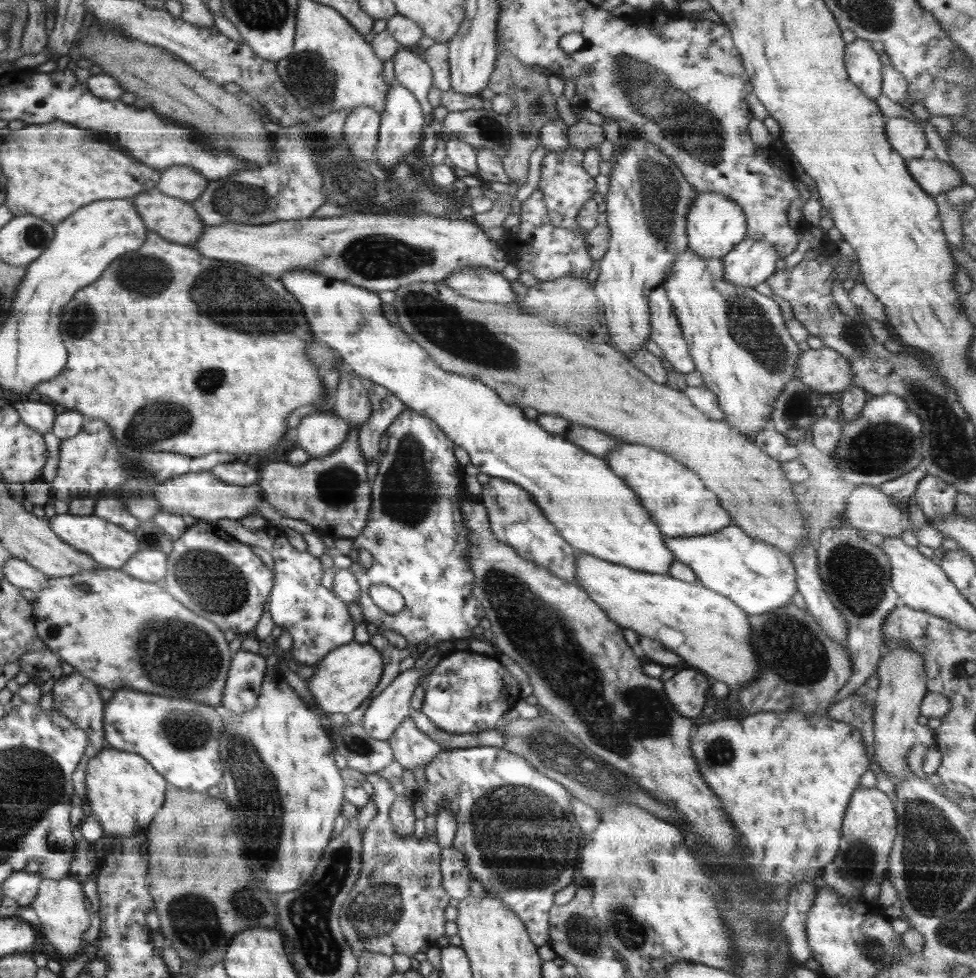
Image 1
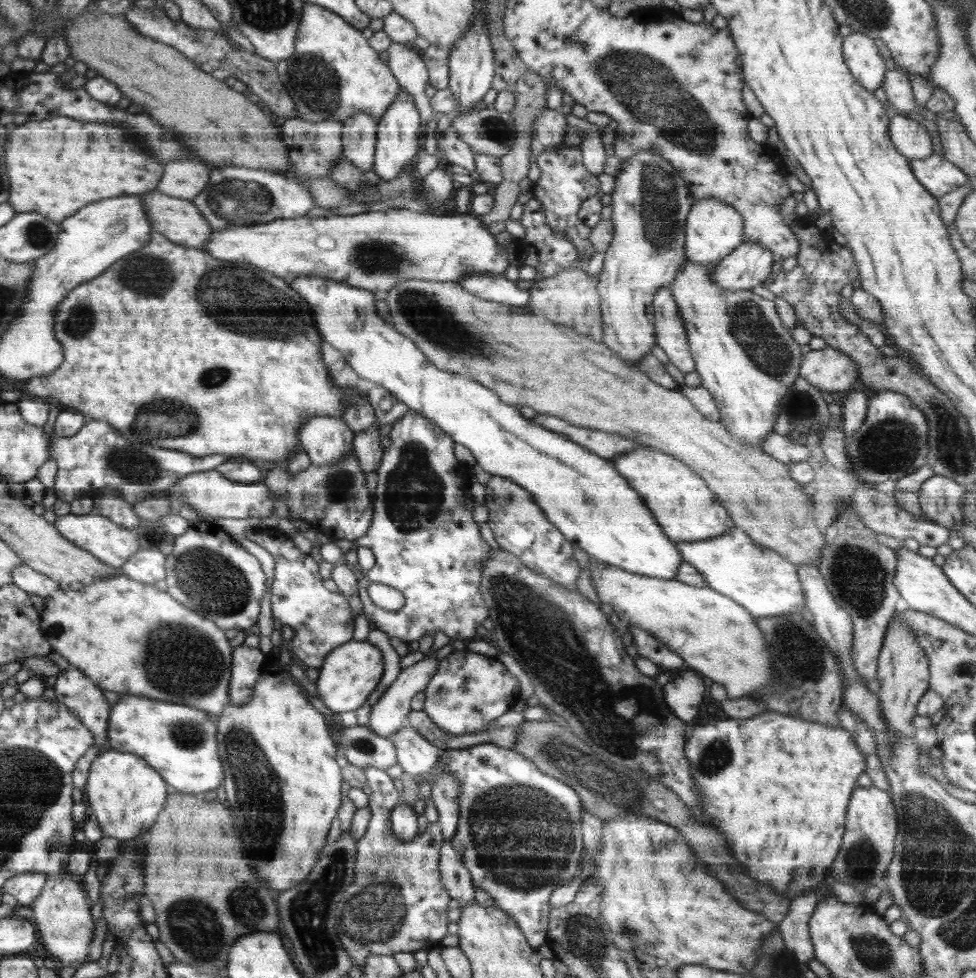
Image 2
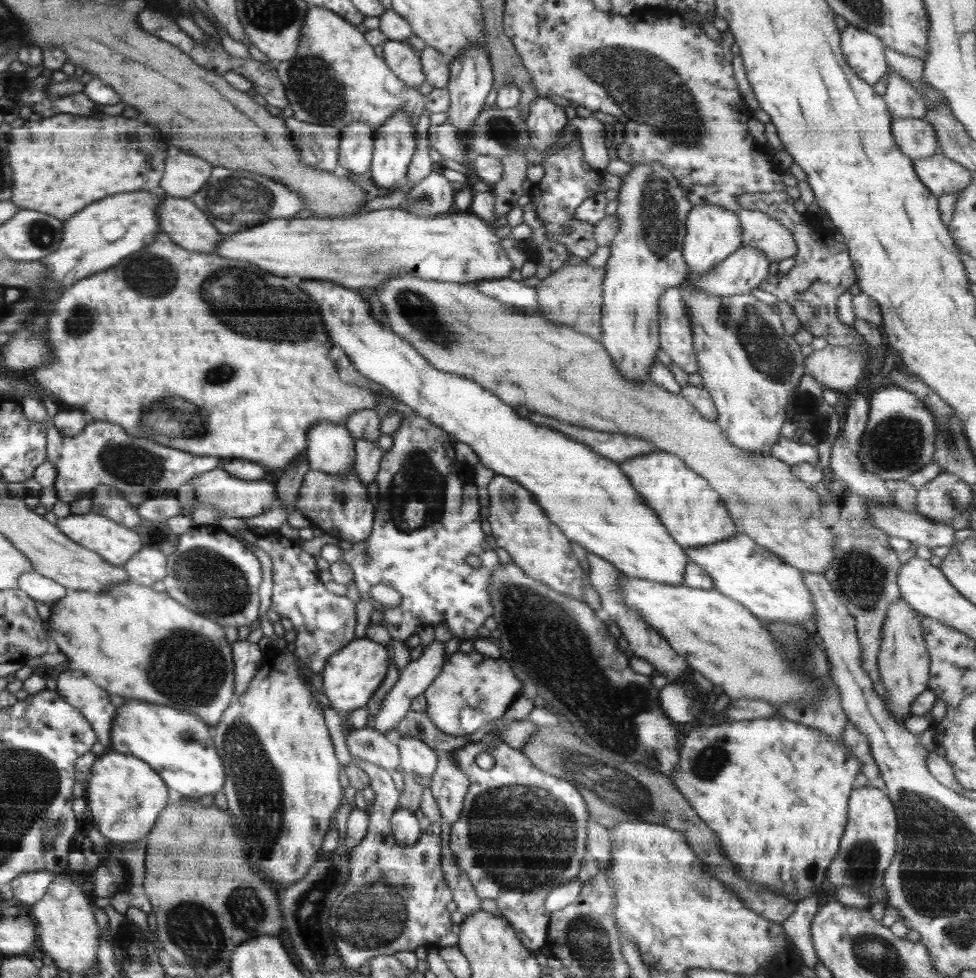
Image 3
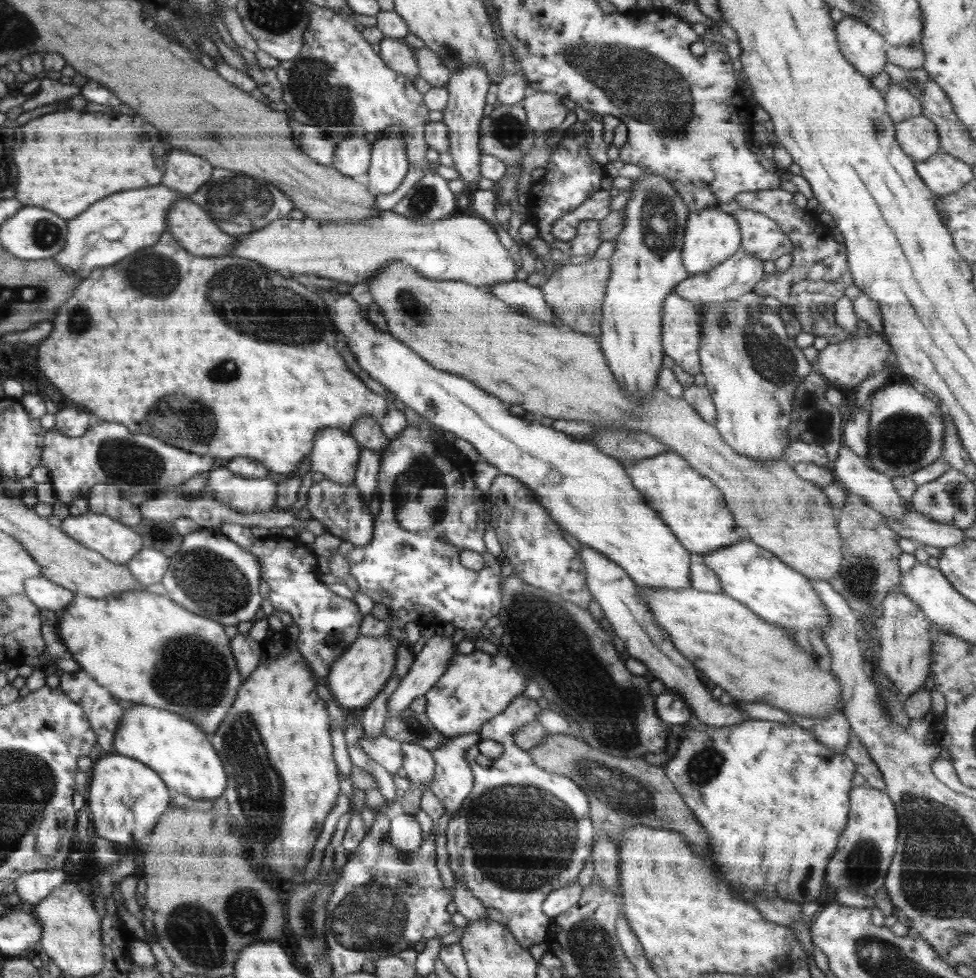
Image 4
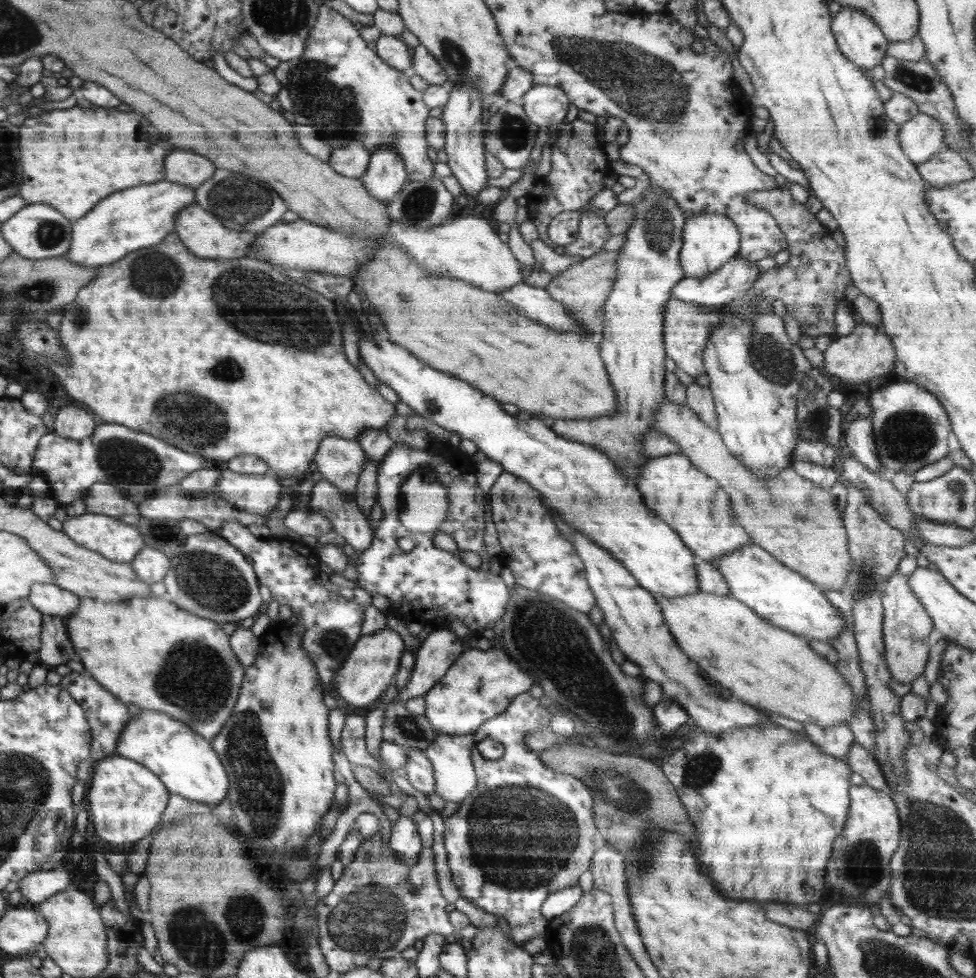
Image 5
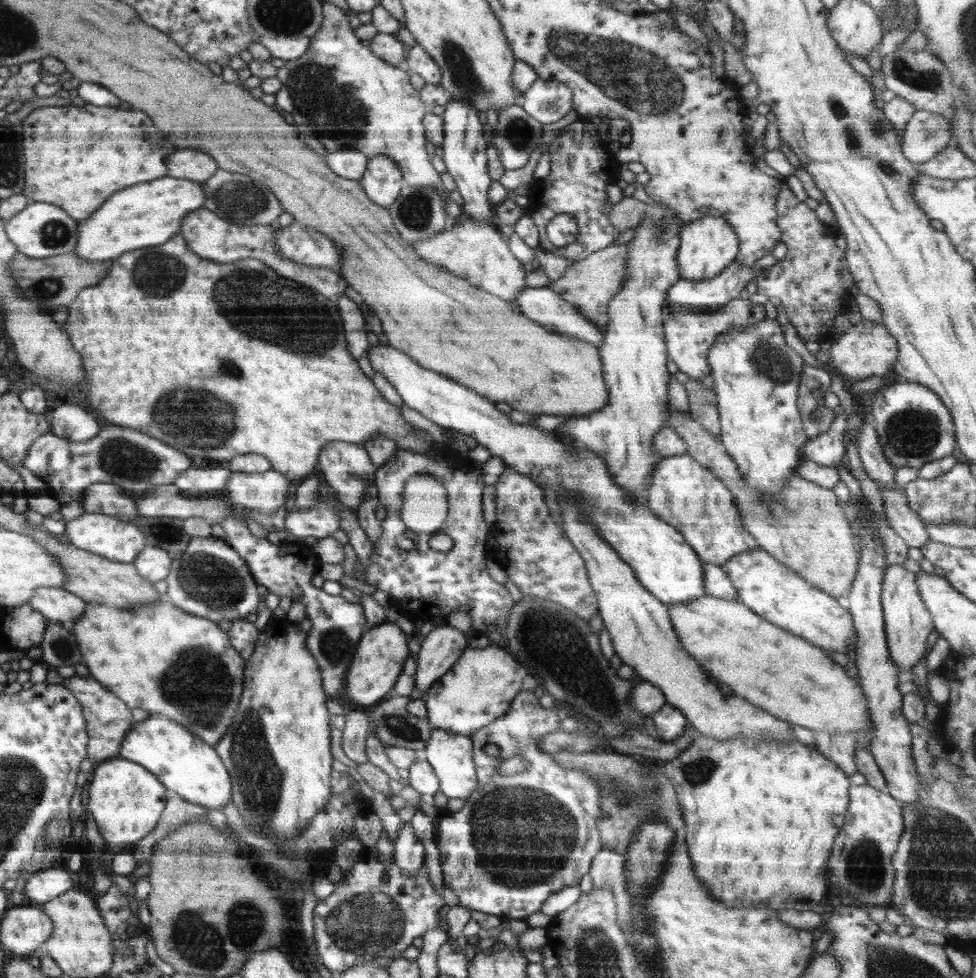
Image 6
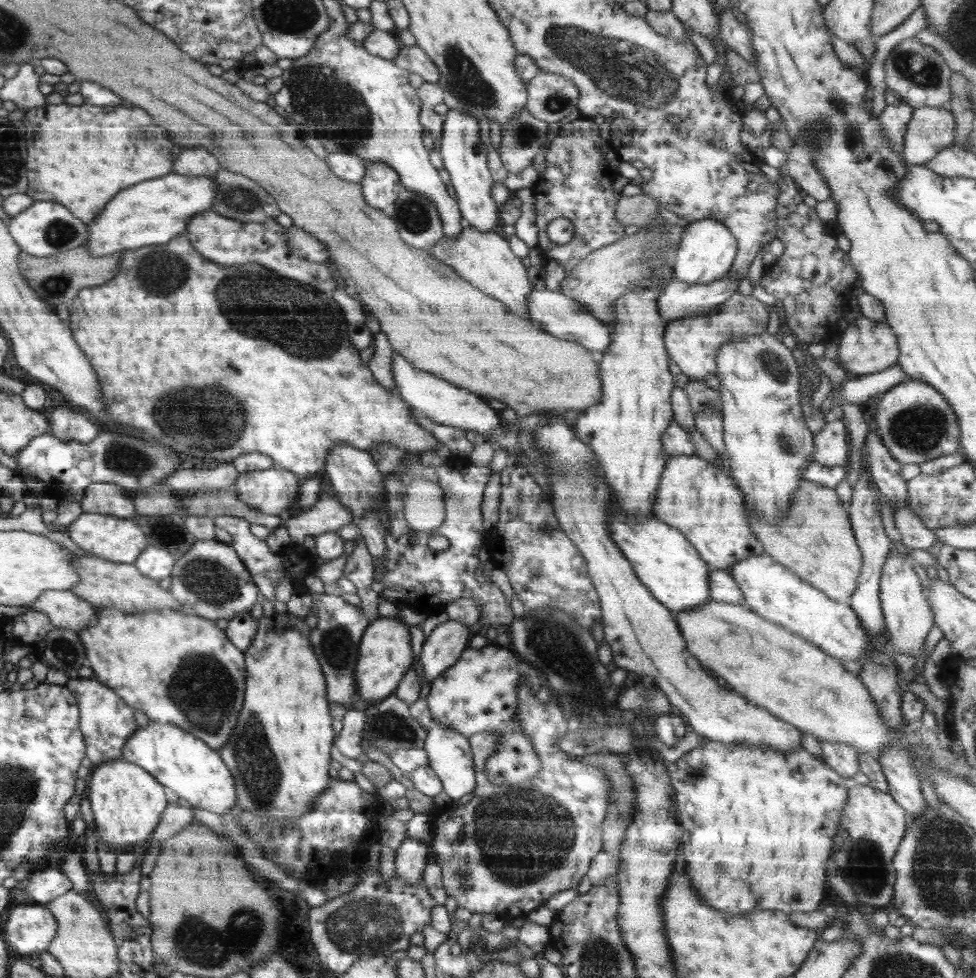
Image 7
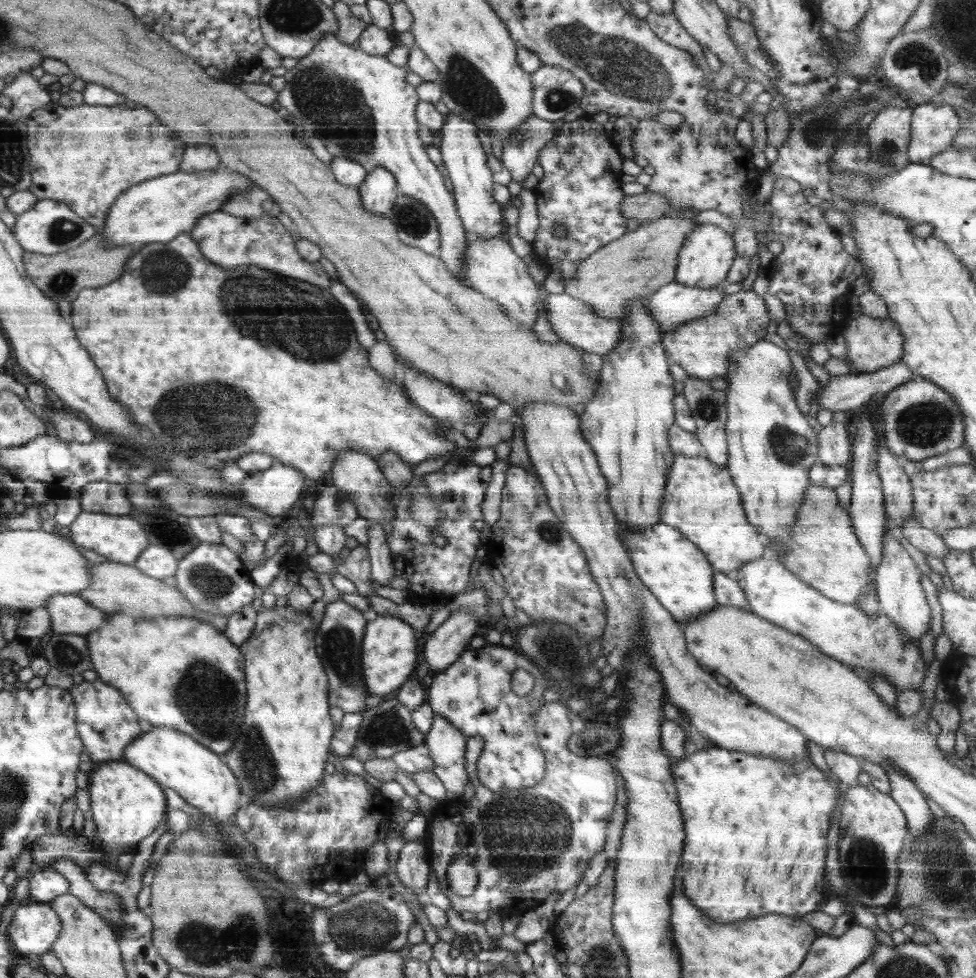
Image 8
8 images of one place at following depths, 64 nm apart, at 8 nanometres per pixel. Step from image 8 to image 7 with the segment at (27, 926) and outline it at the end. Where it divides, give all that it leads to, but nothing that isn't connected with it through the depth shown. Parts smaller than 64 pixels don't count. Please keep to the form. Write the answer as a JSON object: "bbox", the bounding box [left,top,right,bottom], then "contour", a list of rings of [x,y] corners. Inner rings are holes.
{"bbox":[3,904,58,958],"contour":[[[14,904],[3,914],[4,942],[18,954],[28,958],[32,952],[42,952],[50,948],[58,934],[58,920],[44,904]]]}

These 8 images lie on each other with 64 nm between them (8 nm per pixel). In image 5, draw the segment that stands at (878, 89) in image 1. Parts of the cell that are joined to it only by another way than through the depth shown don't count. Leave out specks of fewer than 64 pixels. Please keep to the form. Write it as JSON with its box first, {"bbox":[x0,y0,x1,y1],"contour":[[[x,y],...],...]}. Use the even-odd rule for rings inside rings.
{"bbox":[831,6,889,71],"contour":[[[840,6],[840,10],[832,15],[831,31],[843,56],[860,69],[872,71],[887,56],[889,41],[880,30],[880,26],[876,26],[876,22],[862,10]]]}

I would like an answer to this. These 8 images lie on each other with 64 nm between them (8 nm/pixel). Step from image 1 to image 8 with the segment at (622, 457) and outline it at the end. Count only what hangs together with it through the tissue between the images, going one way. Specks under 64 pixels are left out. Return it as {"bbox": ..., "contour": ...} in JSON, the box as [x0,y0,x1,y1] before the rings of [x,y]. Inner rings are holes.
{"bbox":[660,454,768,576],"contour":[[[702,454],[674,457],[666,475],[660,523],[680,530],[685,538],[704,552],[714,572],[733,576],[740,566],[768,554],[756,528],[747,521],[740,491],[727,467],[710,462]]]}

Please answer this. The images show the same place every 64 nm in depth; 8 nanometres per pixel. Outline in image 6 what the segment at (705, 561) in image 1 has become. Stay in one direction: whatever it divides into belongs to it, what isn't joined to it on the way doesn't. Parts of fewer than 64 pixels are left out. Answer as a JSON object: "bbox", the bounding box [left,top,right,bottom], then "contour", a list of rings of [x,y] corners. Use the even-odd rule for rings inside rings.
{"bbox":[720,546,856,654],"contour":[[[759,546],[758,549],[734,554],[720,567],[730,577],[731,586],[736,588],[737,599],[764,620],[804,638],[826,652],[847,654],[848,643],[856,646],[854,620],[846,606],[804,580]]]}

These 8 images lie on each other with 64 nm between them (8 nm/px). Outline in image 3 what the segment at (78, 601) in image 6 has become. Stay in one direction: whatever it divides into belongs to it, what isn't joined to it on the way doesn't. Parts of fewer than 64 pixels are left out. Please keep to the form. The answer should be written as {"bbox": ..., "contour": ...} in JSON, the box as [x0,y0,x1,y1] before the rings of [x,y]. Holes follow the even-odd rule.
{"bbox":[18,570,67,606],"contour":[[[35,570],[20,576],[18,588],[31,595],[35,601],[48,603],[50,606],[54,606],[54,603],[60,601],[67,592],[65,586],[51,578],[46,578],[43,574],[38,574]]]}

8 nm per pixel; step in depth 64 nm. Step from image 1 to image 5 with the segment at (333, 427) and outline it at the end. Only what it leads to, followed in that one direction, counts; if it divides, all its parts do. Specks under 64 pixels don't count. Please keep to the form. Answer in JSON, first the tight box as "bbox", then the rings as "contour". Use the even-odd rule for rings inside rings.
{"bbox":[313,435,366,501],"contour":[[[326,435],[314,454],[313,470],[342,490],[346,500],[354,501],[364,459],[366,454],[357,440]]]}

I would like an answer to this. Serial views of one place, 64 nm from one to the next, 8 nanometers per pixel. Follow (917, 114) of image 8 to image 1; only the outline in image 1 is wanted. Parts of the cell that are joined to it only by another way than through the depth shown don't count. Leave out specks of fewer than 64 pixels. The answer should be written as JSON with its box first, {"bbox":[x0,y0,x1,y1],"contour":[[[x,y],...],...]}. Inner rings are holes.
{"bbox":[884,117,928,158],"contour":[[[885,117],[884,122],[888,142],[902,158],[922,158],[928,142],[921,125],[906,117]]]}

